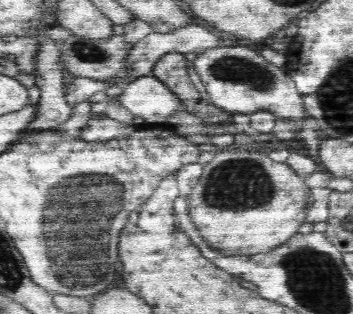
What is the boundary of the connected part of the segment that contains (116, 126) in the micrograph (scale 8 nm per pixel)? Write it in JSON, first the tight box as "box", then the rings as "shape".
{"box":[78,114,138,142],"shape":[[[91,114],[89,123],[80,132],[78,139],[85,140],[86,142],[108,142],[108,140],[114,140],[114,138],[134,135],[138,129],[134,128],[132,124],[124,126],[107,115],[99,118]]]}

